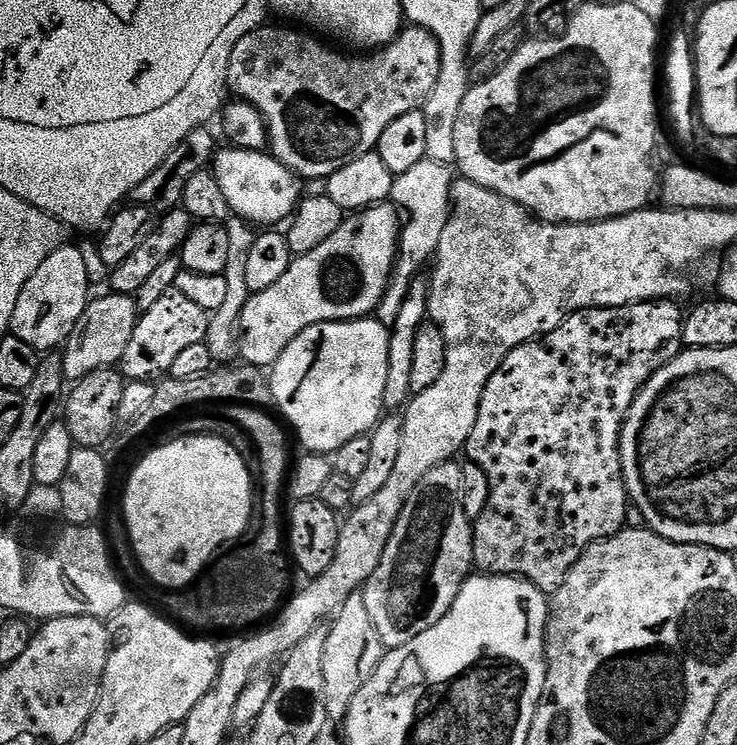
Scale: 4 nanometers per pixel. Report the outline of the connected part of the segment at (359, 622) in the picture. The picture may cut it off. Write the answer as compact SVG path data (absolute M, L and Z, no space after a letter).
M363 595L346 598L346 602L331 621L326 650L322 650L322 694L329 721L342 722L348 717L350 702L354 702L358 690L366 686L366 682L380 665L385 651L384 643L378 638L378 630L374 630L374 622L370 622Z

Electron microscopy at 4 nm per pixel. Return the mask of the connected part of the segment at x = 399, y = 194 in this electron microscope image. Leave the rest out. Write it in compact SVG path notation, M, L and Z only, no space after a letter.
M424 159L418 166L406 170L406 174L395 177L392 182L391 203L406 217L400 229L398 255L394 260L392 280L384 291L384 300L378 309L378 319L391 326L398 318L398 310L402 310L402 302L408 296L413 280L417 279L420 267L436 255L438 238L442 238L442 230L446 230L446 222L452 203L452 182L454 172L449 165L439 164Z

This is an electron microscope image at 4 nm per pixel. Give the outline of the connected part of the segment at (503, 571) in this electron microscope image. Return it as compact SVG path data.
M665 298L627 304L621 308L587 308L575 312L573 316L565 318L553 332L515 348L504 359L494 378L486 382L486 390L482 390L482 402L478 406L478 418L474 422L474 430L470 430L466 445L467 459L479 466L490 482L490 498L486 502L486 510L482 510L472 530L472 563L477 573L485 576L518 576L521 580L530 581L541 592L551 594L591 544L624 531L629 523L630 501L620 466L620 431L624 425L624 415L630 410L642 385L684 348L682 326L685 313L682 308L680 312L676 304L679 303L675 299Z

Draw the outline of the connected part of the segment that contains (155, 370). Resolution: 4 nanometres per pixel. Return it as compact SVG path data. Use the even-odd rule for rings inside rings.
M178 291L167 292L150 306L150 310L141 312L140 321L134 326L134 334L126 345L126 354L122 354L118 371L125 381L151 380L168 376L170 366L181 352L190 346L204 343L208 329L209 313L197 306L186 294Z

